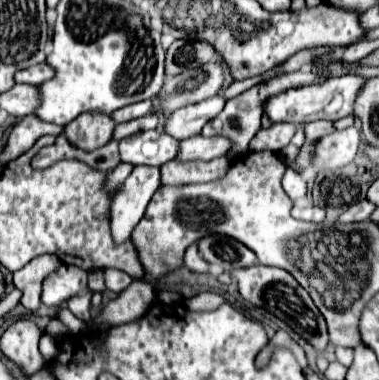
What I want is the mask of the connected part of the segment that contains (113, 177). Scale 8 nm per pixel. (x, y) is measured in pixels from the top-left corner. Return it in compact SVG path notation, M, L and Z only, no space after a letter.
M120 163L116 169L112 169L110 175L108 175L108 181L106 181L106 189L120 187L126 181L126 177L130 175L132 169L134 169L134 165L130 165L130 163Z

